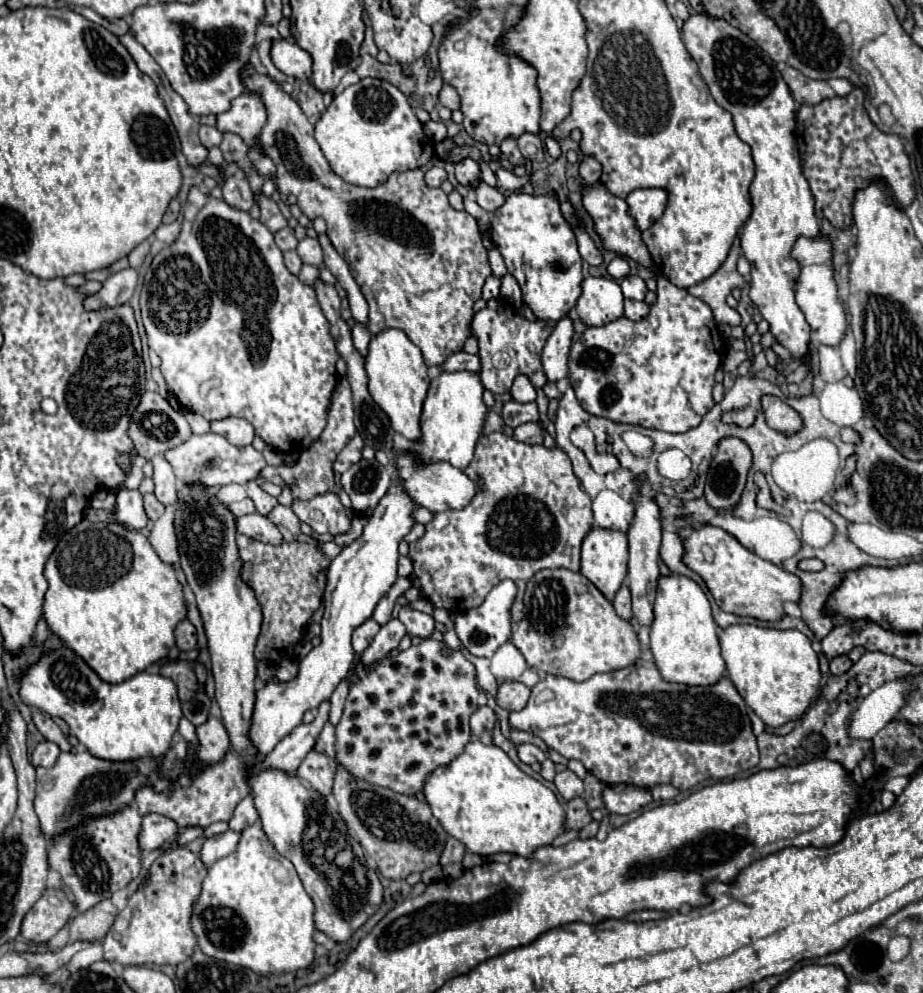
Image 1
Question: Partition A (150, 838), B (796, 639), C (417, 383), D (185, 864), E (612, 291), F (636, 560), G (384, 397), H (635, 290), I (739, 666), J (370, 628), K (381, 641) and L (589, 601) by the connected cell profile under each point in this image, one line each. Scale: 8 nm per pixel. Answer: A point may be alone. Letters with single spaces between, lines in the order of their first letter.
A
B I
C G
D
E
F
H
J
K
L

